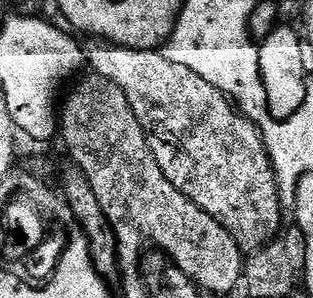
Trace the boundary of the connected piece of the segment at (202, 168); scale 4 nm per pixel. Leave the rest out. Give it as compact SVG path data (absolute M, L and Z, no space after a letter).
M93 43L84 52L88 68L93 68L90 70L96 76L119 87L119 91L123 91L127 97L127 103L131 103L131 111L135 111L135 119L139 119L139 127L143 127L147 143L170 183L183 195L187 195L191 203L214 217L233 236L242 251L246 254L254 253L282 232L283 206L277 176L265 141L261 138L261 130L238 112L224 93L211 87L193 71L187 71L187 67L171 63L160 52L152 49L124 49L121 45Z

